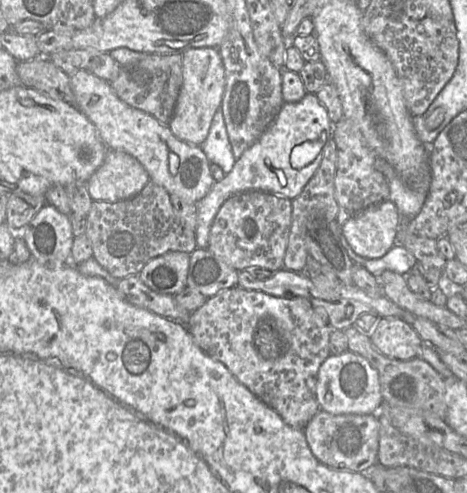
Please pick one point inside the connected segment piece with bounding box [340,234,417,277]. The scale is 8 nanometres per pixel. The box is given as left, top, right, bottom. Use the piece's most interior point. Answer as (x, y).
(398, 259)

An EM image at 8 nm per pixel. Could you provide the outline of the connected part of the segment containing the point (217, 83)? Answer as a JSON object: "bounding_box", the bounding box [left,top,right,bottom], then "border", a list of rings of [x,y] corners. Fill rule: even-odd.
{"bounding_box":[169,47,224,146],"border":[[[216,47],[189,48],[181,55],[183,81],[169,128],[178,139],[200,146],[207,138],[214,114],[222,103],[224,66]]]}

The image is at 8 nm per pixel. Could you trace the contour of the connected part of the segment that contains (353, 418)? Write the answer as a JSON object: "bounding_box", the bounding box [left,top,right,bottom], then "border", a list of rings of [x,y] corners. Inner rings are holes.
{"bounding_box":[304,410,379,473],"border":[[[320,410],[306,425],[304,433],[312,454],[322,464],[337,471],[366,473],[378,464],[379,428],[377,413],[332,415]]]}

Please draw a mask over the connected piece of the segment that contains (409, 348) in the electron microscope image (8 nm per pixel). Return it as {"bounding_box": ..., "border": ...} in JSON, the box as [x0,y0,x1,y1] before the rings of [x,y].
{"bounding_box":[369,318,424,360],"border":[[[379,318],[369,337],[377,351],[397,360],[419,357],[424,344],[416,330],[401,318]]]}

